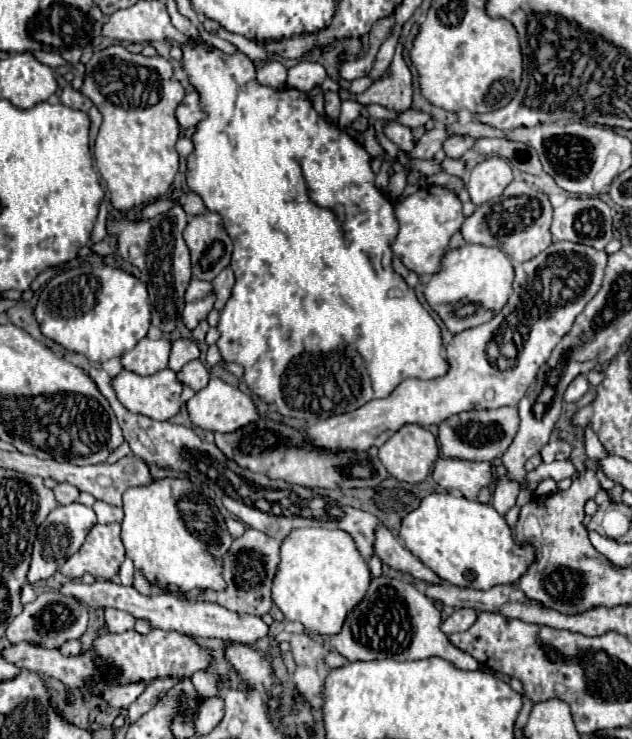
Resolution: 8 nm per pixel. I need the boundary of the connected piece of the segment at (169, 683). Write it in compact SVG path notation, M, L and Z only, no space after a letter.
M156 678L156 680L148 682L146 690L140 694L140 698L136 698L136 702L132 702L132 706L128 708L130 722L136 722L144 712L148 712L176 682L178 682L178 678Z

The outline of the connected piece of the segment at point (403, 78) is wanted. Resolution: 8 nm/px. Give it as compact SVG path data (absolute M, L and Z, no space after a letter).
M402 44L396 46L394 52L394 60L390 66L390 74L378 82L374 82L364 94L352 94L352 92L344 92L346 88L340 90L340 98L342 100L356 100L360 104L380 104L386 106L390 110L396 112L404 112L412 106L412 74L410 68L406 66L404 58L402 58Z

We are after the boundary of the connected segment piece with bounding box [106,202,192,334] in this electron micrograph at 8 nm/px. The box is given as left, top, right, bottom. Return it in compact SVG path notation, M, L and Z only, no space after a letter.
M174 202L174 206L166 214L160 214L152 220L130 222L126 218L108 218L106 222L108 234L116 240L116 248L120 256L142 272L142 278L150 294L152 324L158 326L164 334L170 334L176 328L176 324L182 320L184 292L192 278L190 252L182 238L186 224L188 224L188 216L180 206L180 202Z

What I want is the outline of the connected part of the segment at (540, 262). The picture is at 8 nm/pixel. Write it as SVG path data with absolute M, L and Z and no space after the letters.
M552 242L548 250L536 258L514 266L516 276L512 284L512 296L500 314L486 324L462 330L450 340L446 346L448 372L444 376L432 380L408 378L400 382L400 386L396 386L388 398L370 400L354 412L338 414L308 426L308 440L314 446L322 446L332 452L342 448L368 450L370 446L382 446L406 422L430 426L440 424L448 416L462 410L500 408L508 404L516 406L526 394L528 386L536 380L536 372L548 360L552 348L568 334L576 316L600 290L606 262L608 254L604 250L576 242Z

